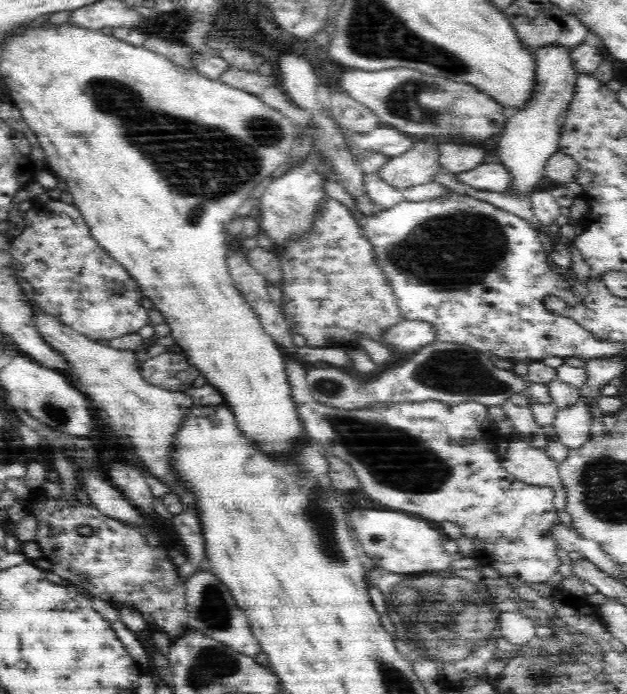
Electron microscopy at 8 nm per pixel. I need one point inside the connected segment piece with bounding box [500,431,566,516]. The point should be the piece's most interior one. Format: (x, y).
(532, 465)

